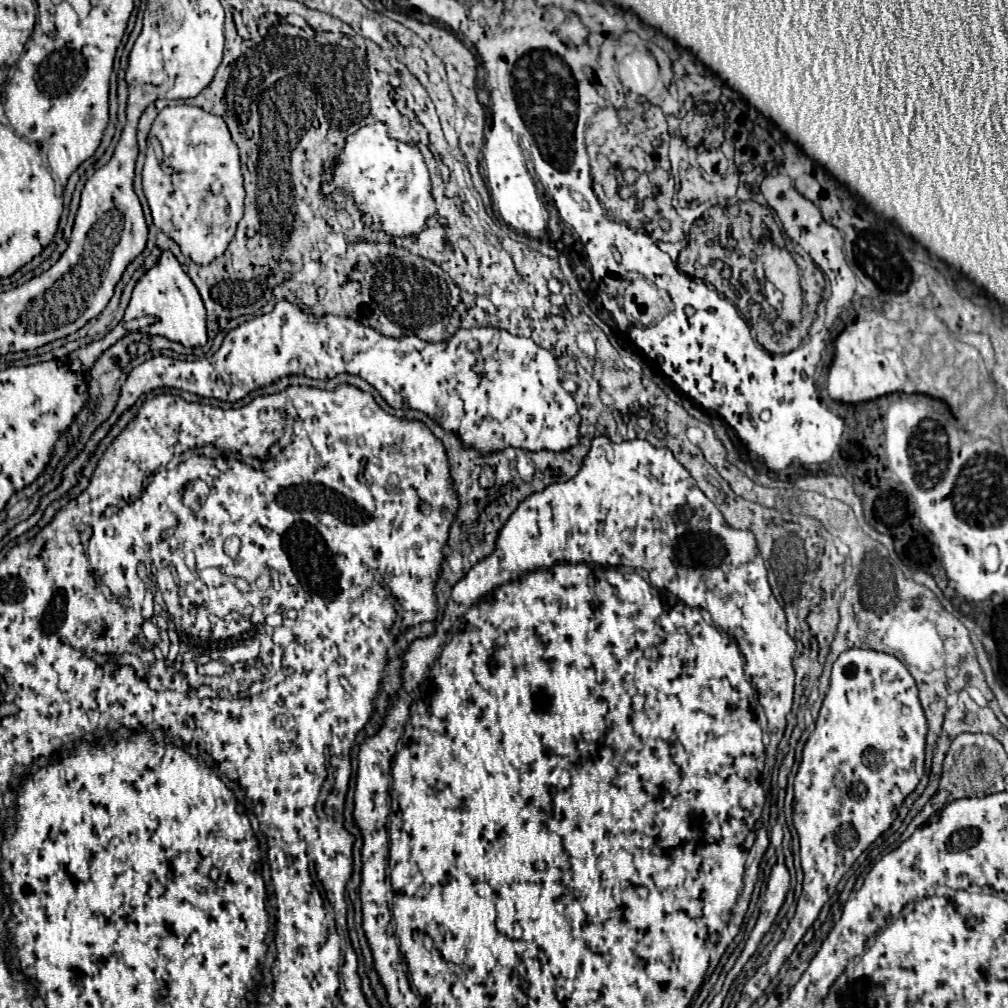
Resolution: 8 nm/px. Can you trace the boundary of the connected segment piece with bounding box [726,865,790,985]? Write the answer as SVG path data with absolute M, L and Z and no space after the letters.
M774 865L772 867L772 873L770 873L770 879L768 879L768 885L766 885L766 895L764 895L764 903L760 907L760 917L756 921L756 927L752 929L748 941L746 941L746 947L742 951L742 955L738 957L734 969L730 971L728 975L728 983L732 983L732 975L736 977L736 973L740 973L740 969L744 967L744 963L750 959L750 955L756 951L758 943L762 941L764 933L772 927L774 919L776 919L776 913L780 911L782 903L784 903L784 897L786 897L786 891L790 887L790 873L786 869L786 865Z

